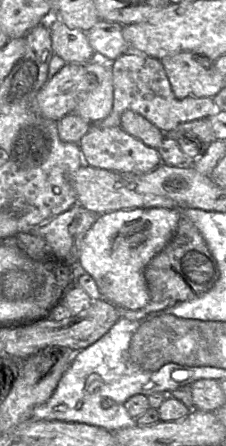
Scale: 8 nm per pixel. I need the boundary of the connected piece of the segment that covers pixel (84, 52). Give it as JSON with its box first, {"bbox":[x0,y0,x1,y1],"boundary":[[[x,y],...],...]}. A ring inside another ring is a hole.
{"bbox":[49,20,98,64],"boundary":[[[59,20],[49,21],[49,32],[54,54],[67,64],[85,64],[98,58],[91,47],[86,32],[70,28]]]}

